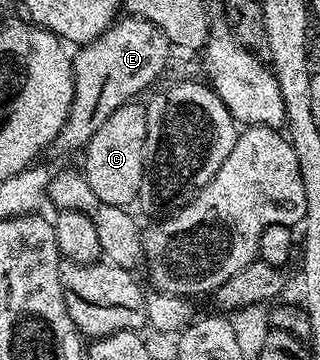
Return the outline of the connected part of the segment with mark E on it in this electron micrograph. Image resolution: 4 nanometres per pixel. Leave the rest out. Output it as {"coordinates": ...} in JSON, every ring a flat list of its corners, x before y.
{"coordinates":[[137,16,120,17,95,40,82,45,71,56,73,70,73,102,65,126,52,142,50,151,59,156,78,153,101,130,101,122,121,106,132,103,167,68,173,45,152,23]]}

